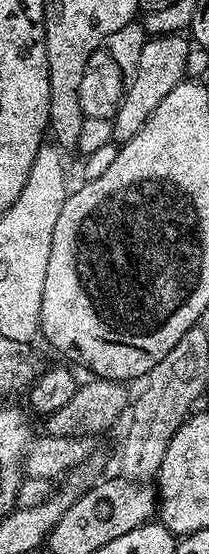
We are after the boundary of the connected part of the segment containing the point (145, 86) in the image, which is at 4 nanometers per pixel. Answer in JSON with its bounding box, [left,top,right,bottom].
[111,33,188,142]

